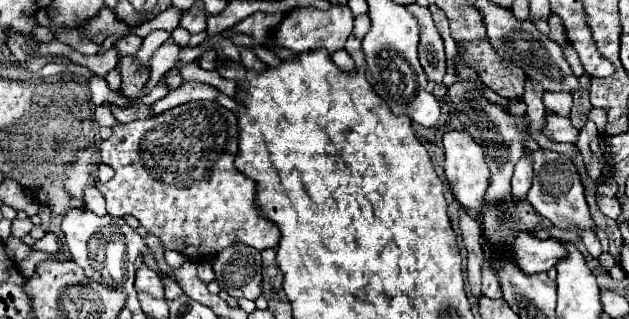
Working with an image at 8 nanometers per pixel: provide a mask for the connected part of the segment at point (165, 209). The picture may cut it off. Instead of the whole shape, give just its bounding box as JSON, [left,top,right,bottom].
[96,56,280,260]

